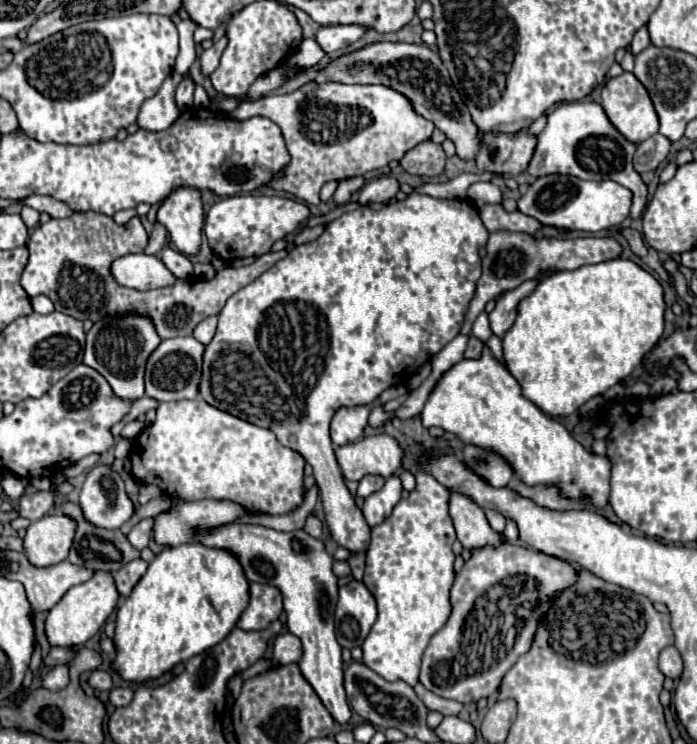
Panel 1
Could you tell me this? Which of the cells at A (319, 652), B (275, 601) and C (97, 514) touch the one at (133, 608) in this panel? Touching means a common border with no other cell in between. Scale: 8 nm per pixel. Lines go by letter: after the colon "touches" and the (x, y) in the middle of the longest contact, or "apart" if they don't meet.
A: touches (229, 552)
B: touches (246, 606)
C: apart

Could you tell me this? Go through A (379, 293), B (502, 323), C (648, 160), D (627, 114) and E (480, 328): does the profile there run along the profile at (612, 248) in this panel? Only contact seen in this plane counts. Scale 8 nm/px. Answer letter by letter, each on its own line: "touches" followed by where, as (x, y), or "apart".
A: touches (473, 296)
B: touches (516, 286)
C: apart
D: apart
E: touches (474, 320)

